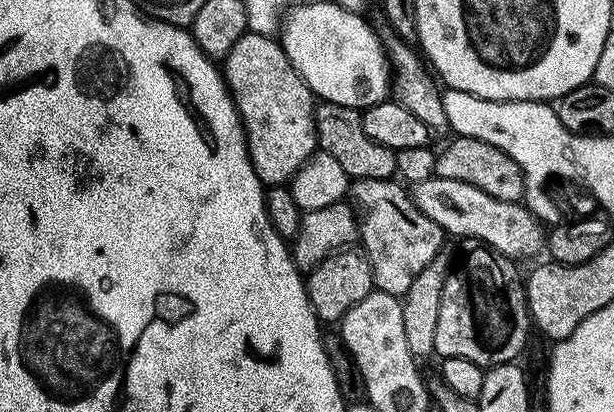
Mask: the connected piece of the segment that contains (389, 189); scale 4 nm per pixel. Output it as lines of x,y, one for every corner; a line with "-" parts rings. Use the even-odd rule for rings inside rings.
355,178
351,182
348,199
358,217
358,239
370,262
375,288
401,297
408,293
408,285
416,281
420,269
444,250
444,233
432,217
424,217
414,204
411,192
401,182
394,182
393,178

